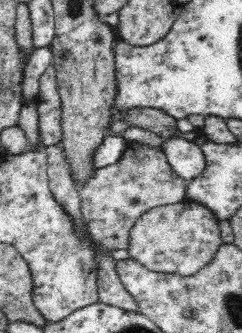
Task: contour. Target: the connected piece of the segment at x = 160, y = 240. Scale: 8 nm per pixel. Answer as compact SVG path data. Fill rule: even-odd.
M184 200L158 205L142 213L130 229L127 251L150 270L190 276L206 266L222 246L218 224L217 217L197 202Z

